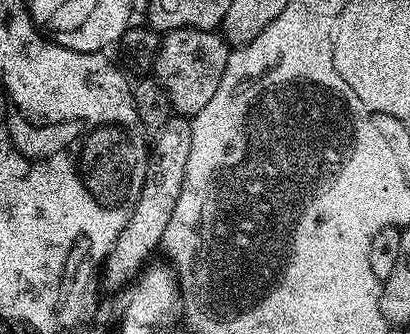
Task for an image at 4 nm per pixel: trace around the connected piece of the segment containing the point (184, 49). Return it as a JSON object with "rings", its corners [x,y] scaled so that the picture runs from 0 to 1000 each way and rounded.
{"rings":[[[439,81],[410,96],[390,120],[368,213],[407,278],[415,323],[429,341],[476,347],[485,326],[495,326],[495,314],[505,314],[505,302],[515,302],[515,290],[524,290],[534,243],[544,243],[544,207],[554,207],[561,150],[549,108],[527,90],[498,93],[473,81]]]}

